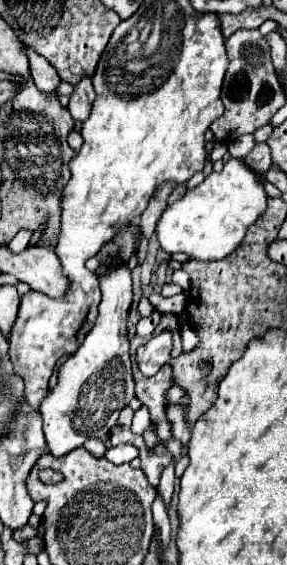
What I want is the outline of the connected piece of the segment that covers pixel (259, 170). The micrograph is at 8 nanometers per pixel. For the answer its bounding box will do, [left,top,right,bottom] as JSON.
[243,143,271,175]

